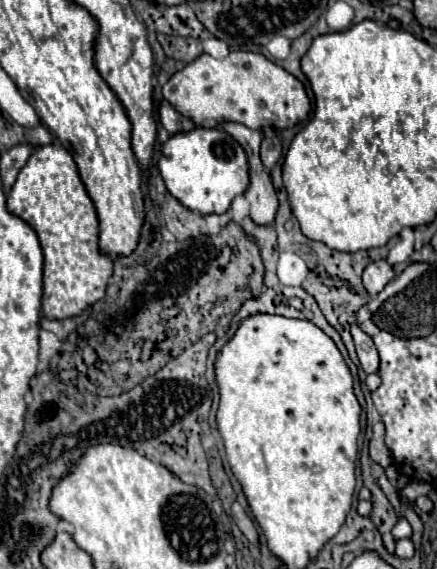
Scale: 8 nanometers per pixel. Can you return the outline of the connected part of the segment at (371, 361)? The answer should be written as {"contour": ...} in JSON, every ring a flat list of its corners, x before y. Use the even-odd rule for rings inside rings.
{"contour":[[358,323,352,325,350,329,352,333,352,339,354,339,354,345,356,345,356,353,358,353,358,359,360,359,360,365,364,369,364,373,376,373,378,371,378,351,376,351,376,345,372,343,372,339,360,329]]}

